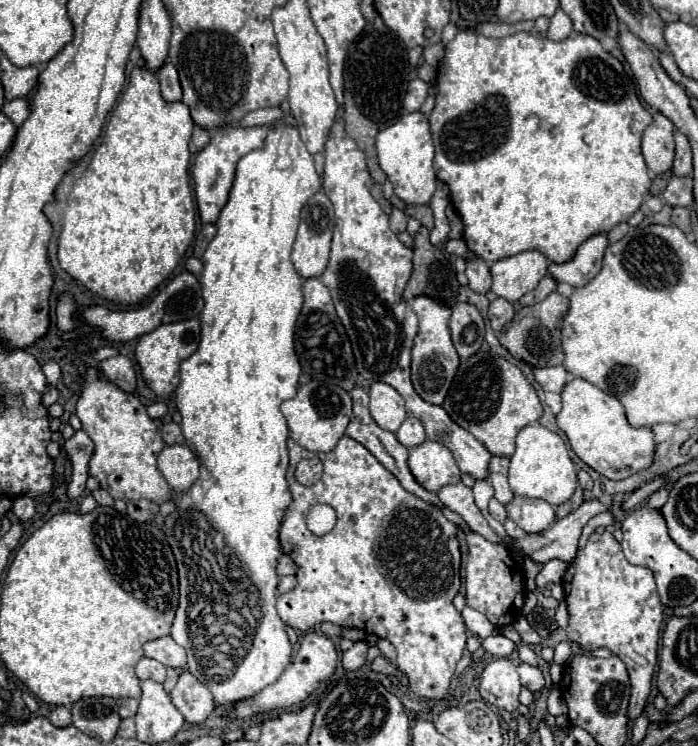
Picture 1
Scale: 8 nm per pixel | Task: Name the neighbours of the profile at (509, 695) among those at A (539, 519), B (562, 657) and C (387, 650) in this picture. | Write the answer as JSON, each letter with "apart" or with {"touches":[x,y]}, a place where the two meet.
{"A":"apart","B":"apart","C":"apart"}

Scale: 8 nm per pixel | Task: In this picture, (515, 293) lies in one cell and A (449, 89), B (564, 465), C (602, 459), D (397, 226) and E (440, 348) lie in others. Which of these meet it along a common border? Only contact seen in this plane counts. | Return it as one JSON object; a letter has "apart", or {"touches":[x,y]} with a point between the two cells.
{"A":{"touches":[521,252]},"B":"apart","C":"apart","D":"apart","E":"apart"}

